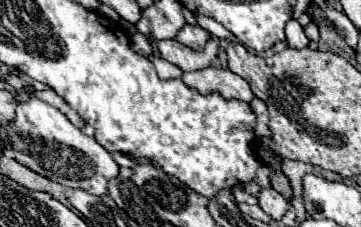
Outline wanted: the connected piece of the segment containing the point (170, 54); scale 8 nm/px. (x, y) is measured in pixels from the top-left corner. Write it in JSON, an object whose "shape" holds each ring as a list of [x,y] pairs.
{"shape":[[[212,35],[208,39],[204,51],[194,51],[194,49],[178,43],[176,39],[156,41],[156,47],[158,47],[158,53],[162,59],[178,65],[182,71],[196,71],[196,69],[210,67],[214,63],[216,53],[218,53],[218,39]]]}

